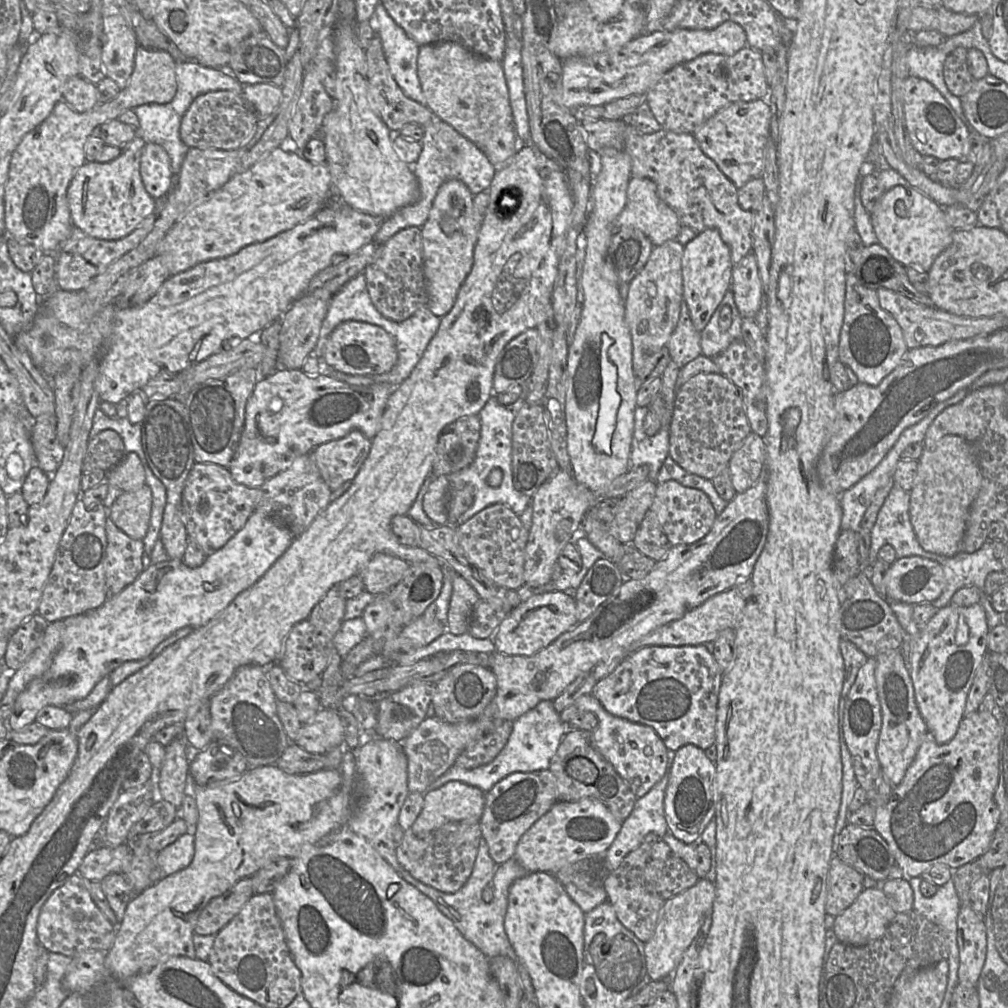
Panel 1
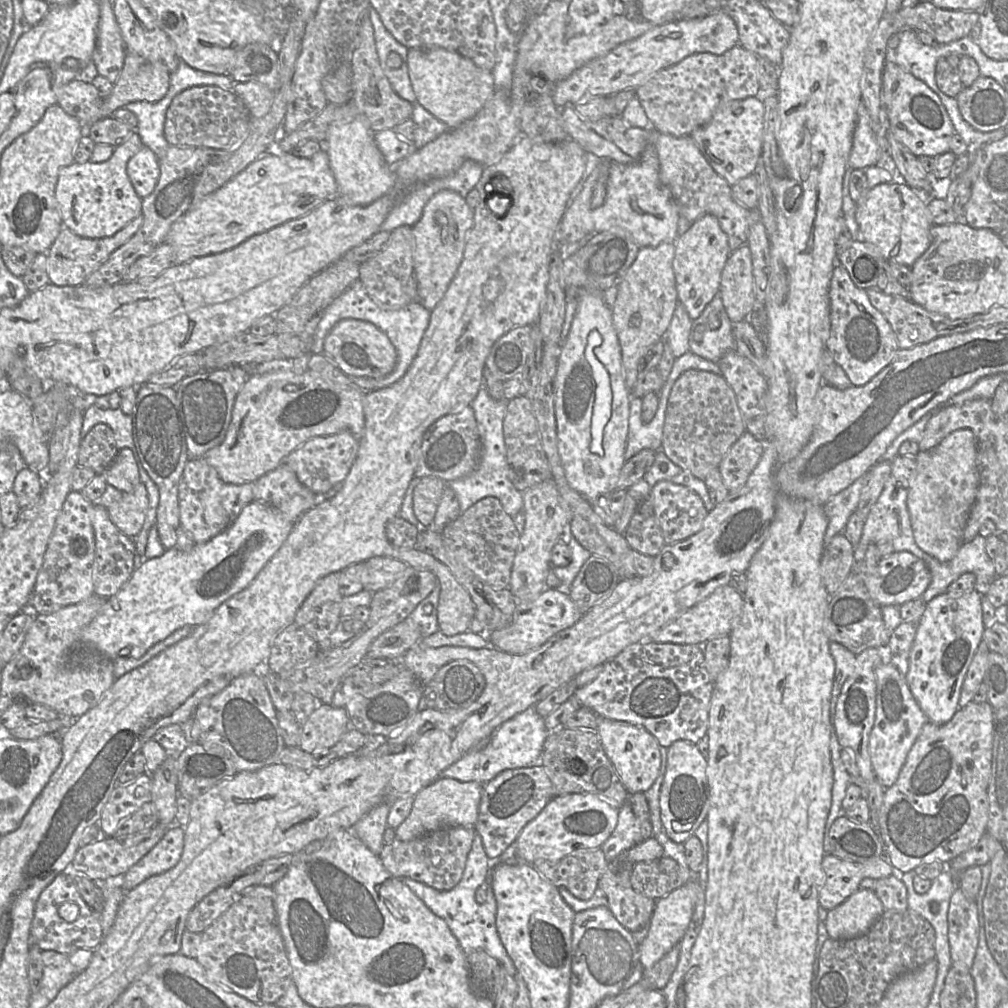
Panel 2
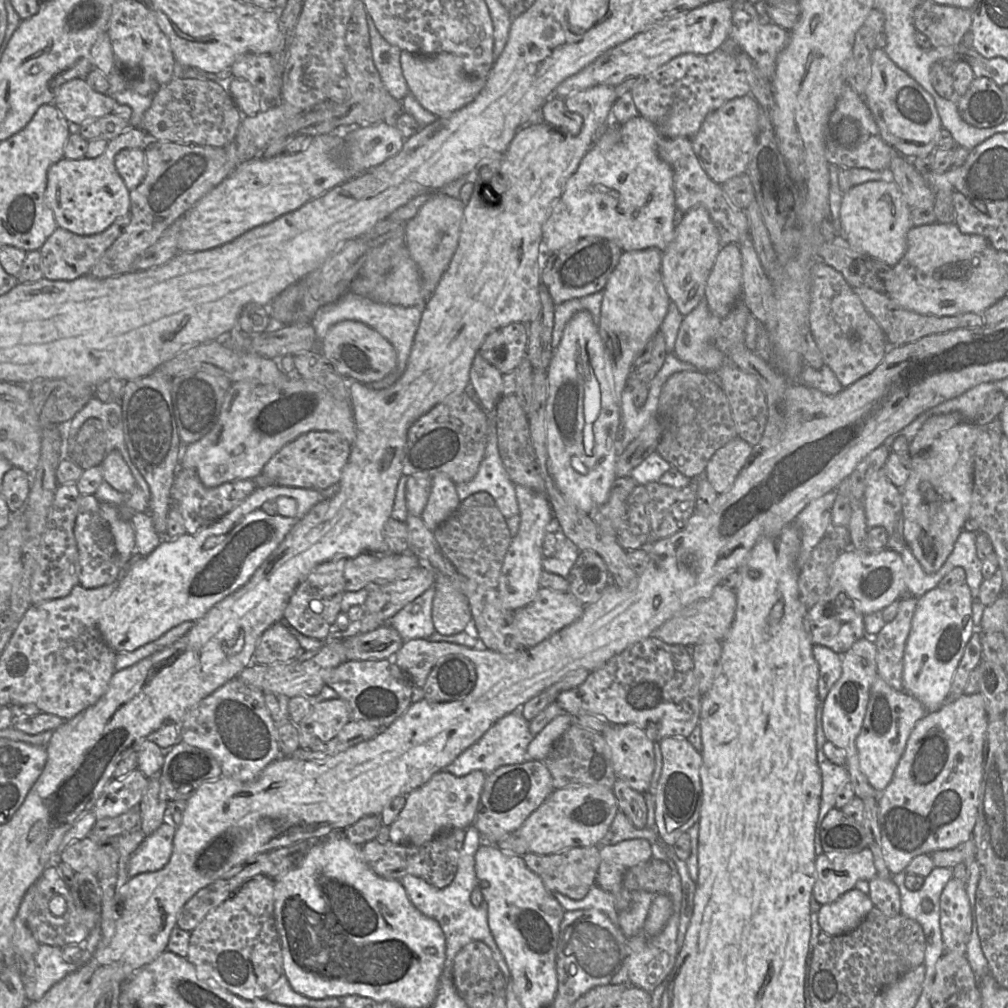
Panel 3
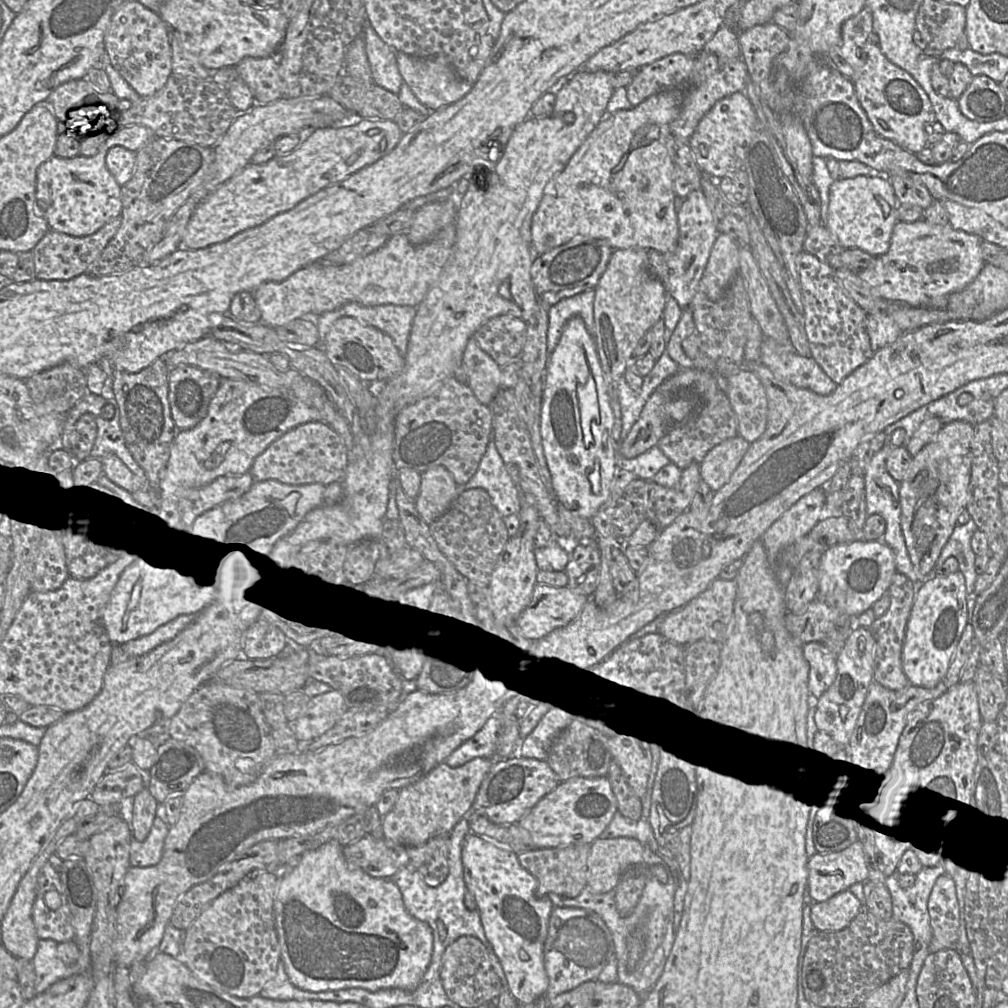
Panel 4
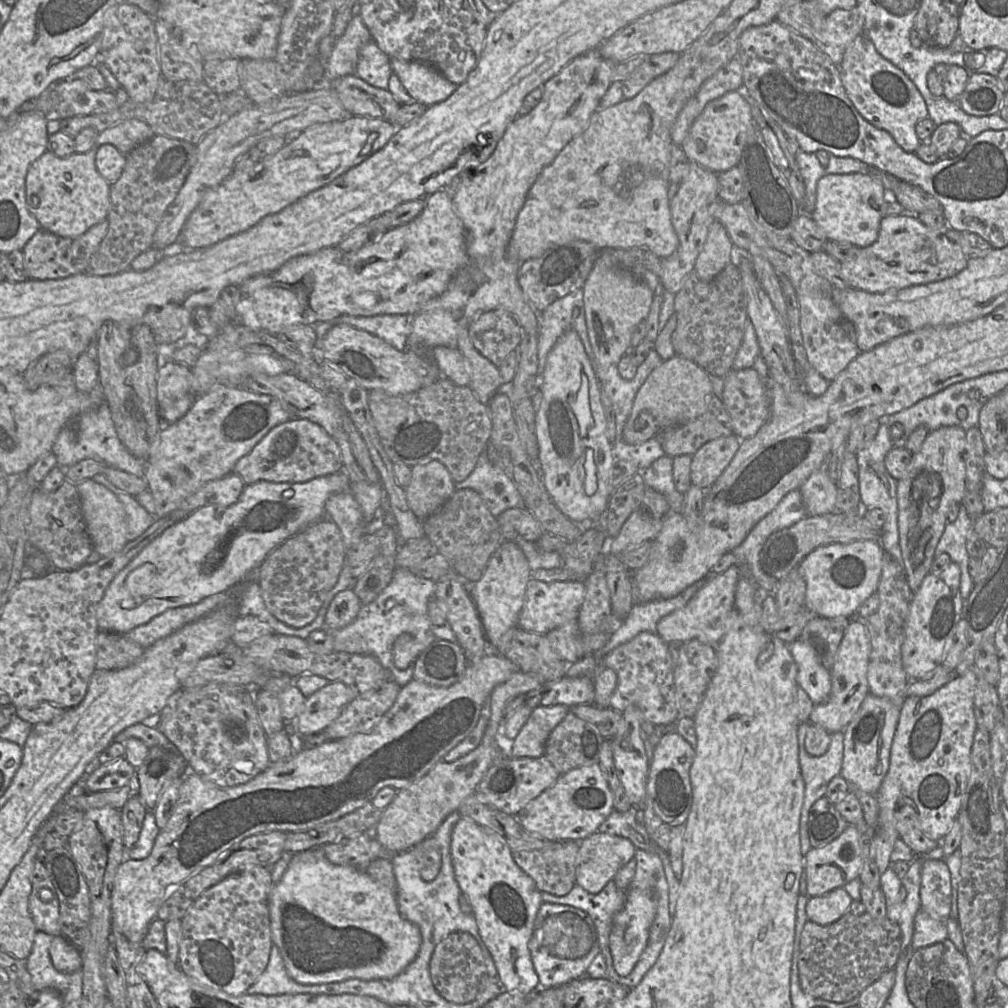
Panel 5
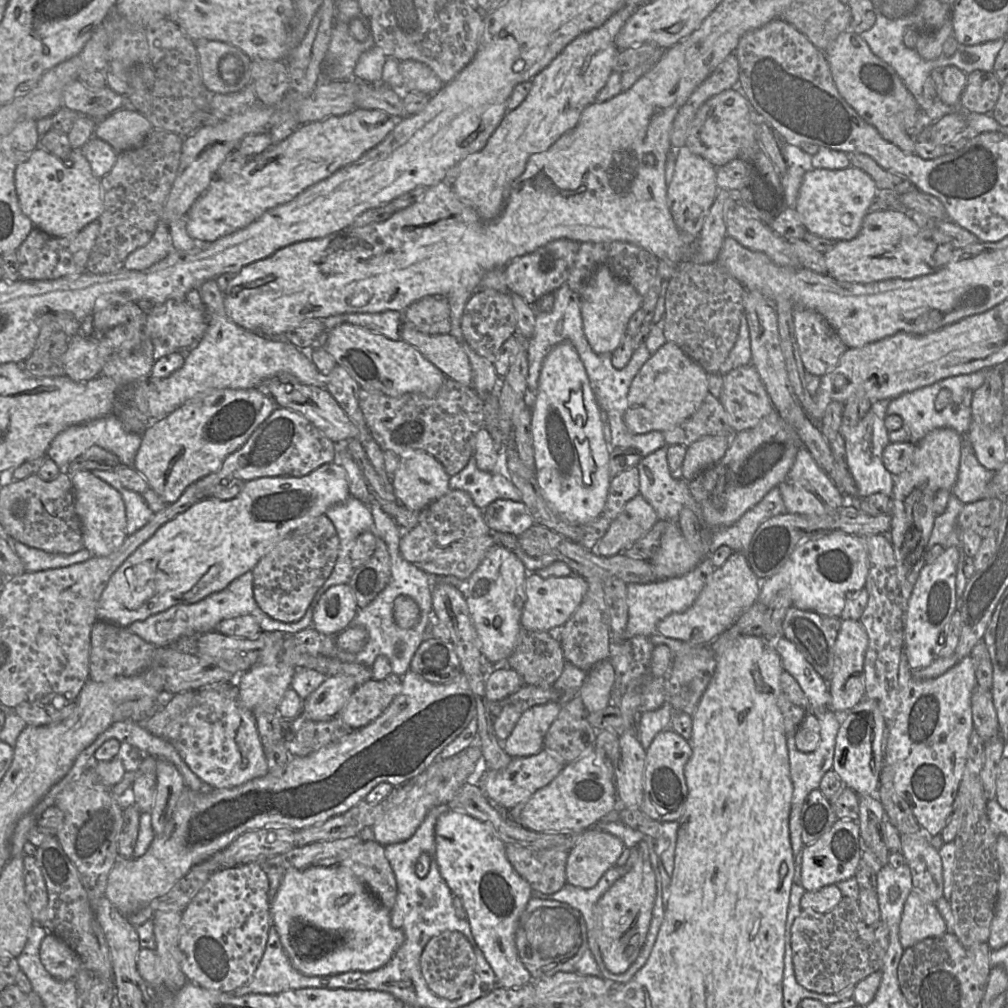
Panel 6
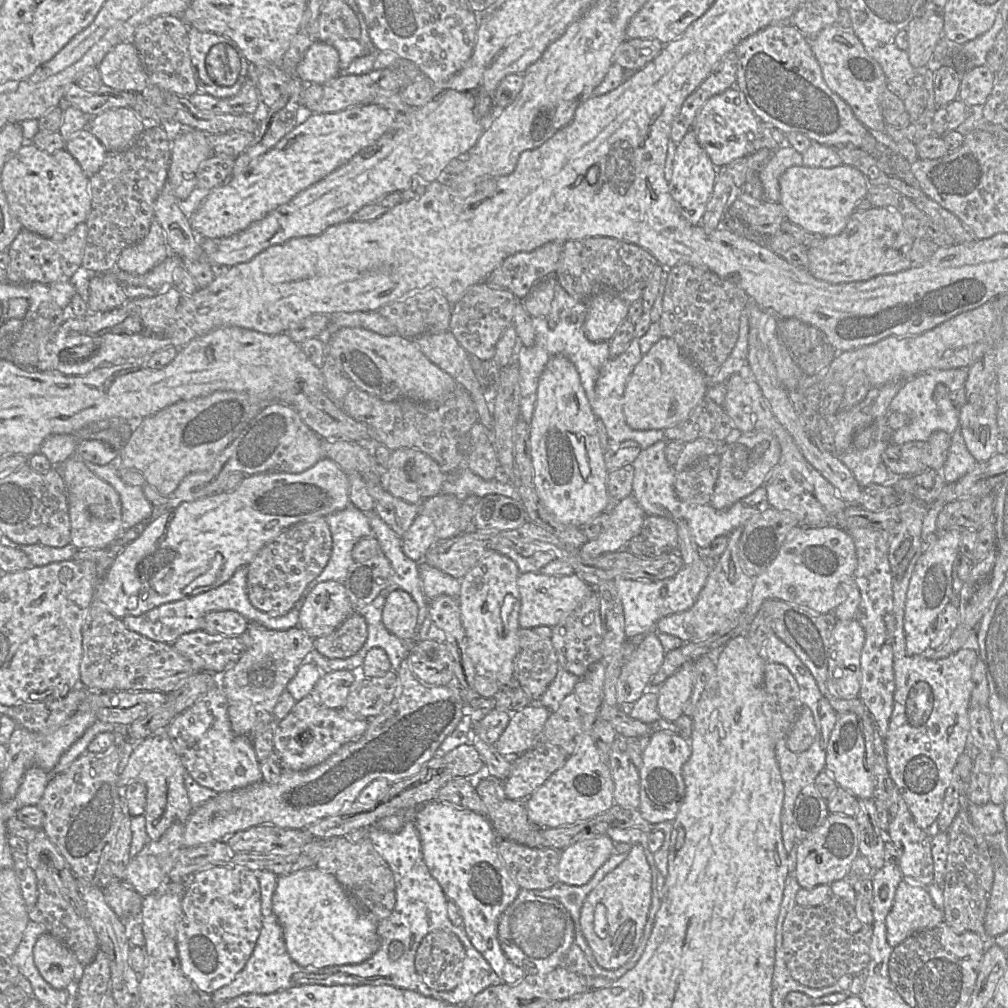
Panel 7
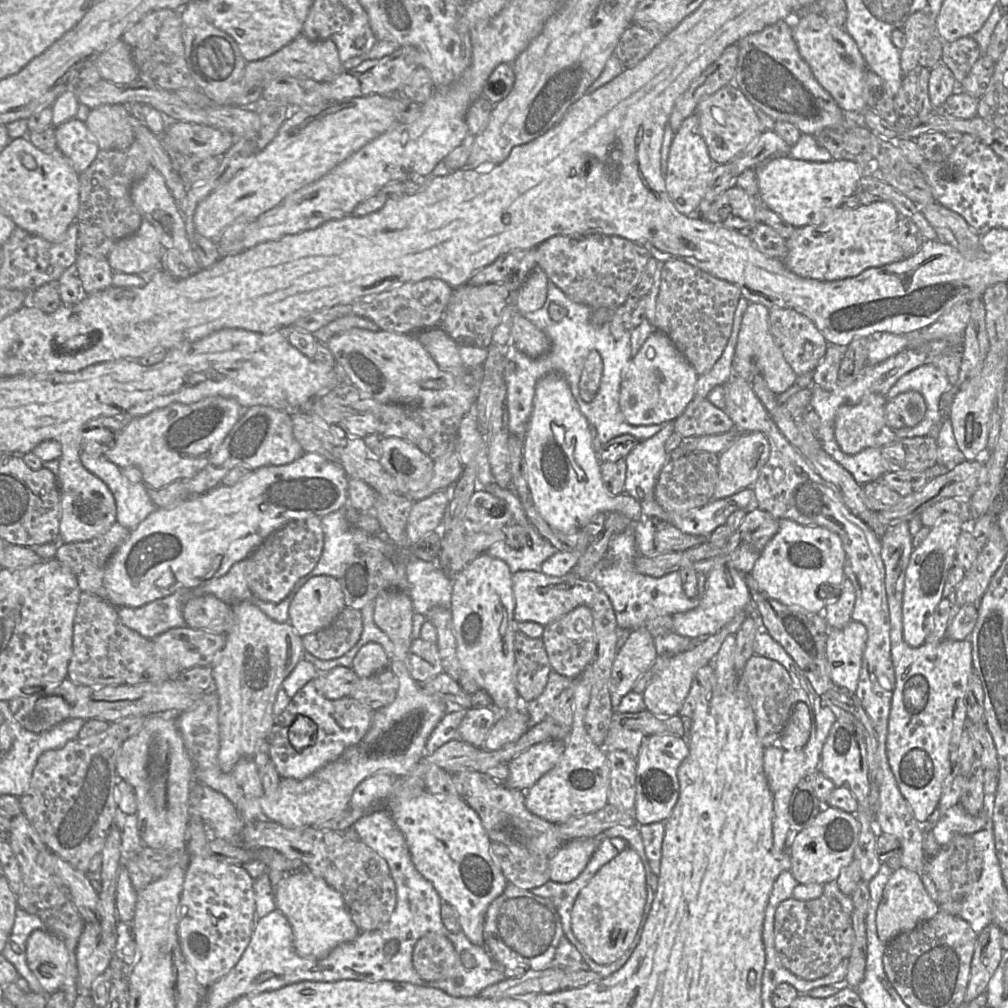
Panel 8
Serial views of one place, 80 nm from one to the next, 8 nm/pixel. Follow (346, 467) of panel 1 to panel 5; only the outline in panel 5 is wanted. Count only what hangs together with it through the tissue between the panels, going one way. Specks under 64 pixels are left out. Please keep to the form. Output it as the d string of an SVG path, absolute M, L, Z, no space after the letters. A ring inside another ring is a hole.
M292 418L272 428L250 453L237 461L233 473L249 485L261 480L302 483L341 470L342 454L336 440L320 425L308 419Z

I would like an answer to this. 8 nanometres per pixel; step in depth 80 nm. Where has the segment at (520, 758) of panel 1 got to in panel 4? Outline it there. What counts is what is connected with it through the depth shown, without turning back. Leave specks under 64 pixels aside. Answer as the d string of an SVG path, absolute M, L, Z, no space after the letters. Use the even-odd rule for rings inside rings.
M508 700L504 706L504 714L496 712L490 717L484 726L470 739L461 744L446 759L445 763L450 767L459 767L477 757L491 759L507 759L513 757L516 746L521 744L519 721L515 716L517 700Z

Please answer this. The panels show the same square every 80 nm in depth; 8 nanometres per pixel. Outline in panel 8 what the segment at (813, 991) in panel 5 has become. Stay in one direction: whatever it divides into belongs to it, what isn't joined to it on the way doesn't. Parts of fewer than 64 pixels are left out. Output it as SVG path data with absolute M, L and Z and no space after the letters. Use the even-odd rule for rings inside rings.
M823 895L807 901L791 897L782 901L775 911L774 942L786 969L805 980L822 978L847 961L851 954L854 942L851 915L832 897Z

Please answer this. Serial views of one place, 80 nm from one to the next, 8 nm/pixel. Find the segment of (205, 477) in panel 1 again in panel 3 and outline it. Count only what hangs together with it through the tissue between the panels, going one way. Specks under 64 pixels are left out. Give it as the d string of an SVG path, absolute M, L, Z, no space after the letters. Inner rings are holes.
M179 468L171 489L173 503L183 518L187 533L194 534L220 520L245 501L256 489L256 482L254 479L243 479L226 482L216 487L206 487L195 470Z

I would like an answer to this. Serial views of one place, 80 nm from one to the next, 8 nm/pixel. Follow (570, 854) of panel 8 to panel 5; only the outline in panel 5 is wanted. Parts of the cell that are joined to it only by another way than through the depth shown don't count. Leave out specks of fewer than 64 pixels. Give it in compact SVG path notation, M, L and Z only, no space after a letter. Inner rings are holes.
M599 831L579 842L576 867L576 885L591 894L599 893L606 884L614 880L618 871L635 858L636 847L621 836L612 836Z

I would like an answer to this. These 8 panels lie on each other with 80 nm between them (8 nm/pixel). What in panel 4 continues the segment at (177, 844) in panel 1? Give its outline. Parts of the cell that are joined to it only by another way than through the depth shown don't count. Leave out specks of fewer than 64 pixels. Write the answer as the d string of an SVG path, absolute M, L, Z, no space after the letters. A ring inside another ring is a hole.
M157 815L147 838L142 842L133 841L131 846L130 866L149 867L158 864L162 858L164 841L169 832L169 828L170 826L162 821L162 819Z

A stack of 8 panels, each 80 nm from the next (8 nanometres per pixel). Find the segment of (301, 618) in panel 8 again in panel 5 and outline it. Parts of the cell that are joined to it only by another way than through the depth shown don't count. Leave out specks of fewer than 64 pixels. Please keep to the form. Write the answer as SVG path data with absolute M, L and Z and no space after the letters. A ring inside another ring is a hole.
M345 589L332 599L325 615L325 628L341 629L354 621L361 602L353 590Z

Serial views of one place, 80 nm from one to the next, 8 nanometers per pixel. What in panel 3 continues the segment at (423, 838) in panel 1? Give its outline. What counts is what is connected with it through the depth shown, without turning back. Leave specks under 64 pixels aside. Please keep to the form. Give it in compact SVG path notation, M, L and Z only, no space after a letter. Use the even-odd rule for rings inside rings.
M454 829L444 832L422 845L395 844L391 841L380 843L371 840L361 846L361 853L371 870L382 878L399 881L405 875L413 875L436 888L444 888L450 885L455 877L459 853L466 835L465 830Z

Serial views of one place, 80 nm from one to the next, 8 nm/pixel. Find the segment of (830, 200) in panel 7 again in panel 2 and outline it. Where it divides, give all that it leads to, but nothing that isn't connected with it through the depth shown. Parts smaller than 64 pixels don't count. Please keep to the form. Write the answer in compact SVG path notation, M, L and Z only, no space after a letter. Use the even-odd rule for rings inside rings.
M883 183L871 187L856 202L855 219L860 229L860 239L875 245L888 261L912 267L931 244L931 228L934 226L928 210L928 202L910 186L903 183Z

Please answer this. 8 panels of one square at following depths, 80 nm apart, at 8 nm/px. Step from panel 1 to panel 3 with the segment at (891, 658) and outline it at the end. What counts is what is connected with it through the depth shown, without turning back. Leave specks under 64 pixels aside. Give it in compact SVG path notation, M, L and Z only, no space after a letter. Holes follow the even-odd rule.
M876 676L856 747L860 770L878 792L882 792L890 783L912 730L926 713L925 707L910 693L898 691Z

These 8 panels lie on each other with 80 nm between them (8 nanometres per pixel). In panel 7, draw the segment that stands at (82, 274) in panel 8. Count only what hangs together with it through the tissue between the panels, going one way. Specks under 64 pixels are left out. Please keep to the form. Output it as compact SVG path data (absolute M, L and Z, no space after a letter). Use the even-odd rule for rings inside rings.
M113 273L94 274L89 280L89 312L109 312L120 307L127 295Z

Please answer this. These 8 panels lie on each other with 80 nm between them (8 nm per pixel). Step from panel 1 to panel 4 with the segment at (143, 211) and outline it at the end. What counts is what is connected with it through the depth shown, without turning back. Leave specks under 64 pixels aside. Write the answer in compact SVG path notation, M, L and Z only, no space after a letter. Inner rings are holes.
M144 126L120 127L106 137L93 156L60 158L53 155L43 162L36 171L35 202L50 230L75 237L88 236L110 220L119 218L122 211L121 186L106 167L106 154L115 146L137 152L152 138L152 133Z

